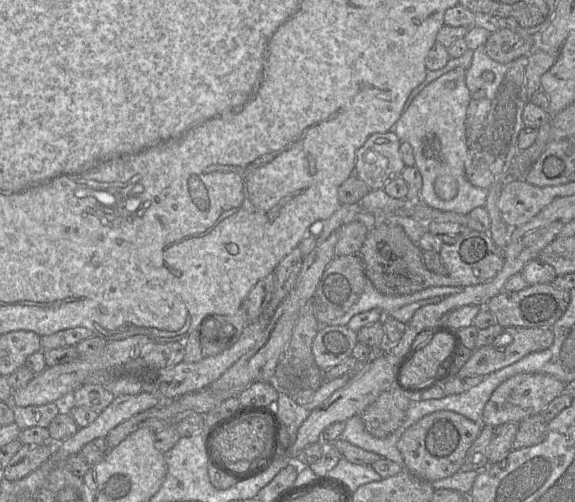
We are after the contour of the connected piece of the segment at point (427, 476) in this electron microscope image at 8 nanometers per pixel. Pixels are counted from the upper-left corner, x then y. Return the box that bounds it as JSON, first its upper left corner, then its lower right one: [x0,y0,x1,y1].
[397,410,481,482]

